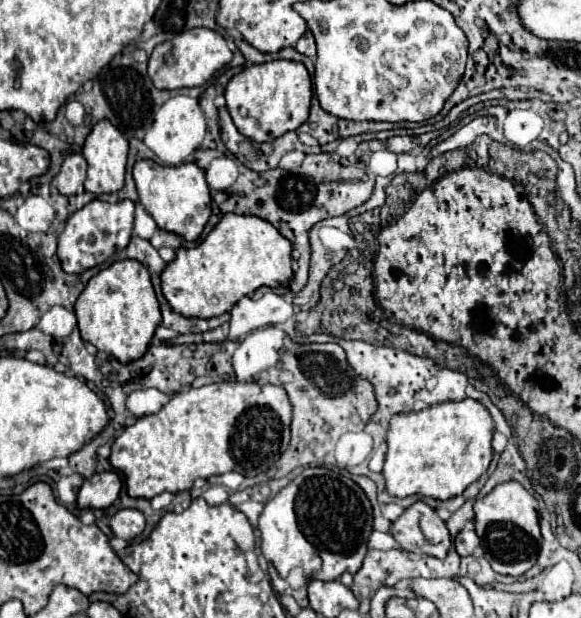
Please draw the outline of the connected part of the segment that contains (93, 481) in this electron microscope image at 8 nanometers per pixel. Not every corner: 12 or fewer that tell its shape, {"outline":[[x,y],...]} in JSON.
{"outline":[[114,471],[84,479],[78,509],[106,509],[120,495]]}

